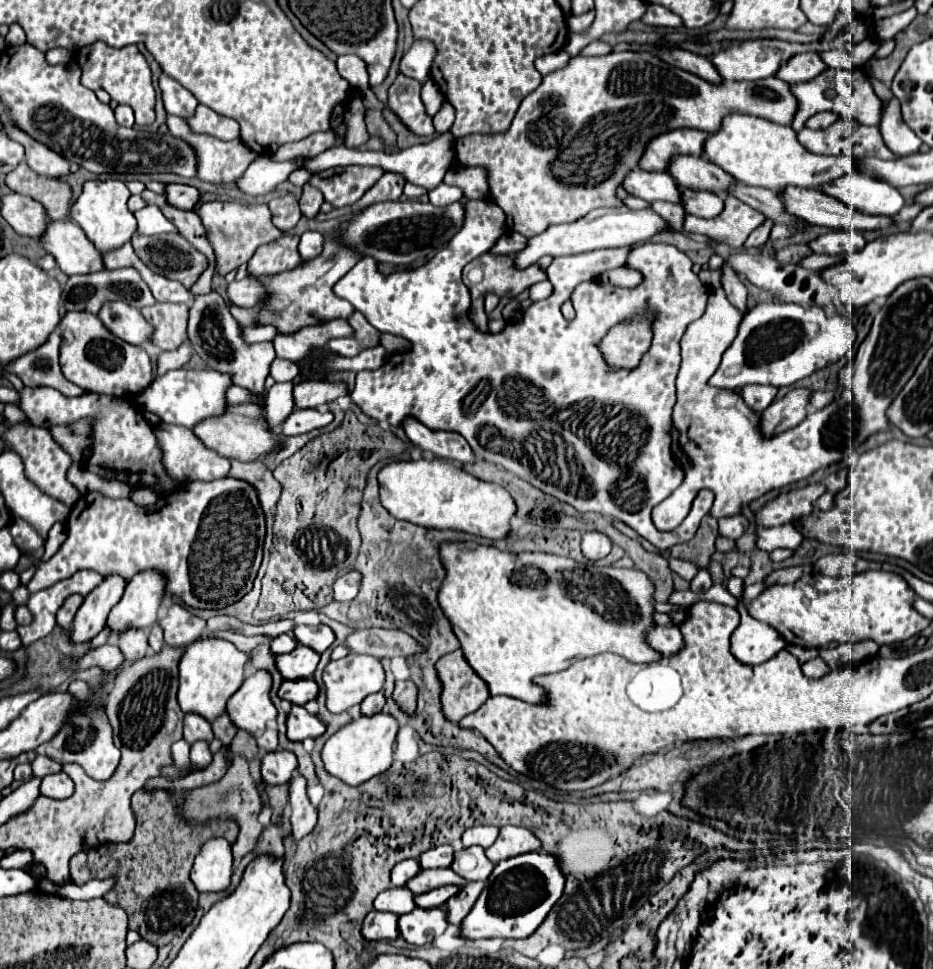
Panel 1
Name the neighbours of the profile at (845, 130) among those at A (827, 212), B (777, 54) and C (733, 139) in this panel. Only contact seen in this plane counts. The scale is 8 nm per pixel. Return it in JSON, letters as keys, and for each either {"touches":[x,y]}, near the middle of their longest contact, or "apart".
{"A":"apart","B":"apart","C":{"touches":[822,153]}}

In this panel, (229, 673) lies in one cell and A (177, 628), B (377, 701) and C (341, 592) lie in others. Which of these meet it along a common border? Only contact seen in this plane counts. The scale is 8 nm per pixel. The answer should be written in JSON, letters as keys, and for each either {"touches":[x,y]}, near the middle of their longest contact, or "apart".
{"A":{"touches":[194,639]},"B":"apart","C":"apart"}

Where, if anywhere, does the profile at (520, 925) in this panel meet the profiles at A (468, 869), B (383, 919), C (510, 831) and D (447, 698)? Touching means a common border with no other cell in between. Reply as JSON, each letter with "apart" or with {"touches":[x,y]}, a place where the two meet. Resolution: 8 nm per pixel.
{"A":{"touches":[491,873]},"B":"apart","C":{"touches":[517,855]},"D":"apart"}

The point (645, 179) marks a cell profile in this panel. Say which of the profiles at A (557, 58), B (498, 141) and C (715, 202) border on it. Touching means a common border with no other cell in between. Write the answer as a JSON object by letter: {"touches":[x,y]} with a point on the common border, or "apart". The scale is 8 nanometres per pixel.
{"A":"apart","B":{"touches":[628,174]},"C":{"touches":[681,196]}}

